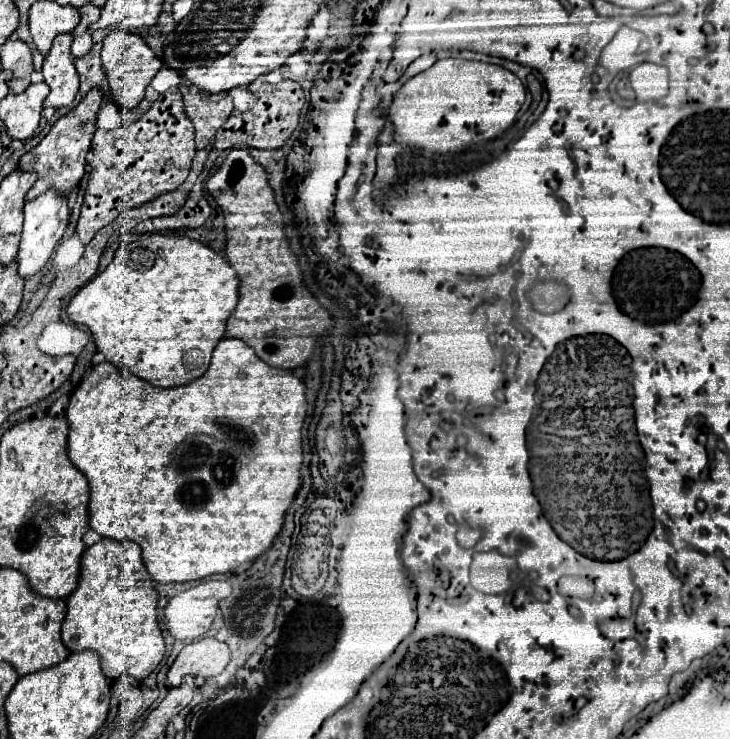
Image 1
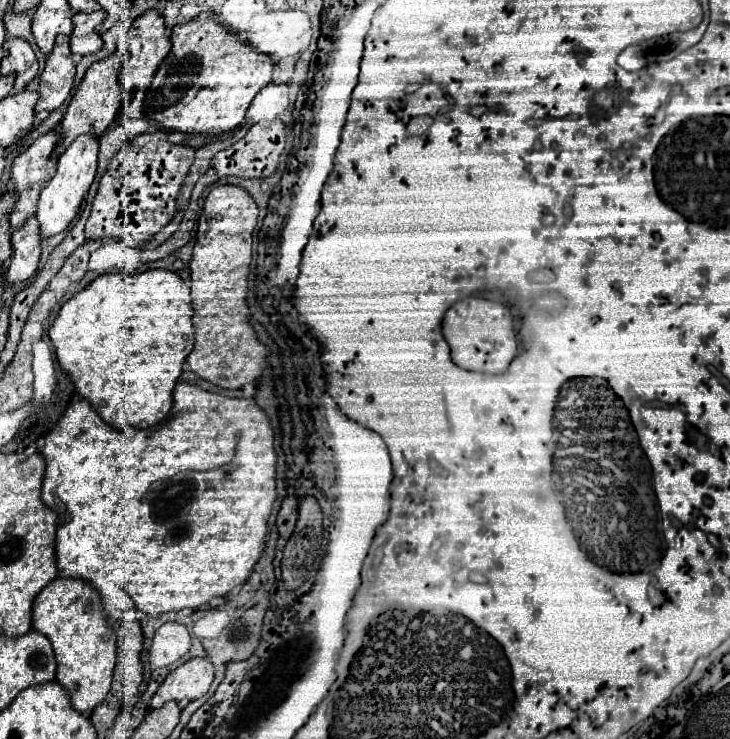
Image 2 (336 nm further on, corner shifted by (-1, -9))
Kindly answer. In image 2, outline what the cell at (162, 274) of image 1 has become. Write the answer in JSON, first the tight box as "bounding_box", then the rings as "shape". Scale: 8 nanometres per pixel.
{"bounding_box":[49,269,195,429],"shape":[[[147,269],[143,273],[105,273],[99,275],[91,285],[87,285],[83,291],[79,291],[75,297],[71,297],[57,313],[57,319],[53,323],[53,327],[49,329],[49,337],[53,341],[57,359],[61,363],[61,367],[71,375],[75,389],[81,393],[81,397],[89,399],[95,407],[95,411],[101,415],[101,419],[105,419],[109,425],[113,425],[115,429],[129,429],[129,427],[153,427],[157,425],[161,419],[165,419],[165,415],[171,411],[173,405],[173,389],[177,385],[177,379],[183,373],[183,365],[187,355],[193,351],[193,339],[195,339],[195,327],[193,327],[193,301],[191,301],[191,289],[189,283],[183,281],[175,271],[169,269]]]}

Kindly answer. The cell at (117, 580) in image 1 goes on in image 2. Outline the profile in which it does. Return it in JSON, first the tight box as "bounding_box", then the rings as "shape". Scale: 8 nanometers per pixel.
{"bounding_box":[33,577,117,713],"shape":[[[57,577],[35,597],[33,607],[33,629],[47,635],[55,649],[57,681],[71,693],[73,707],[89,713],[109,693],[117,657],[117,631],[103,609],[99,591],[87,581]]]}

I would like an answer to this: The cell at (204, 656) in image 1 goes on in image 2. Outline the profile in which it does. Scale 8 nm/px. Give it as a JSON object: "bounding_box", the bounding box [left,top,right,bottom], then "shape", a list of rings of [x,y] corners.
{"bounding_box":[151,657,213,709],"shape":[[[205,657],[189,659],[167,675],[167,679],[153,695],[151,707],[153,709],[163,707],[171,699],[175,701],[199,699],[209,691],[211,683],[213,683],[213,663],[209,663]]]}

